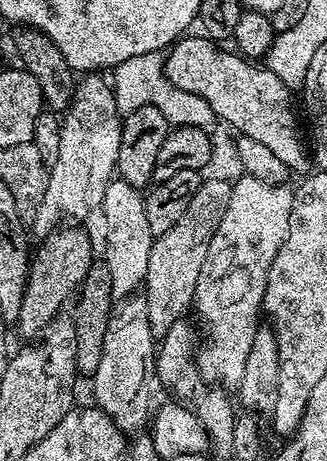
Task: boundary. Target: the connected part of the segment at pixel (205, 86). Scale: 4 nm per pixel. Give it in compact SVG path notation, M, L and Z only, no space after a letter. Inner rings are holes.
M185 36L177 42L166 55L165 76L176 88L183 92L194 93L199 97L203 97L208 105L215 110L218 119L231 127L235 128L235 132L240 135L247 136L255 142L260 142L267 150L274 154L275 158L279 158L284 165L289 166L290 171L294 173L304 173L307 166L310 167L311 158L308 154L299 136L299 126L297 118L293 110L293 102L291 96L292 91L275 77L273 71L264 66L253 66L248 59L237 55L229 54L221 50L217 50L218 45L205 36Z

